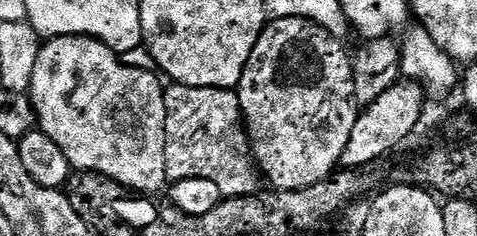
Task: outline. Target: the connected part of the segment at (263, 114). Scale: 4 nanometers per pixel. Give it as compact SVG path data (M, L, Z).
M273 18L262 35L258 38L253 51L250 54L248 65L245 66L241 81L237 85L238 100L241 103L243 122L246 125L247 134L250 137L251 154L263 176L271 181L269 183L275 190L291 191L292 189L310 188L317 182L326 180L332 175L340 164L340 159L350 141L352 130L357 123L359 115L362 113L362 105L358 102L355 91L353 58L344 49L345 44L335 38L334 35L324 30L318 23L304 18Z

